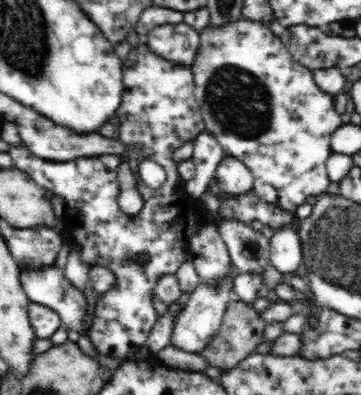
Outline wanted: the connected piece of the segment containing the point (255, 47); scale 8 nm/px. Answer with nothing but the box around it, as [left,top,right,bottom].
[191,18,342,215]

